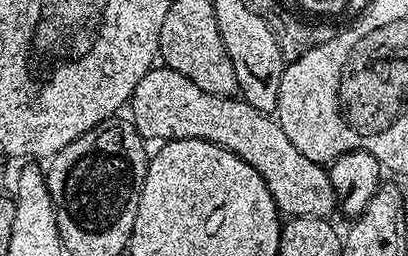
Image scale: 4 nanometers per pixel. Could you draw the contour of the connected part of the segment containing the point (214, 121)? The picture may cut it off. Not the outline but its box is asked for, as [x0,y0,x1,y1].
[130,65,337,219]

